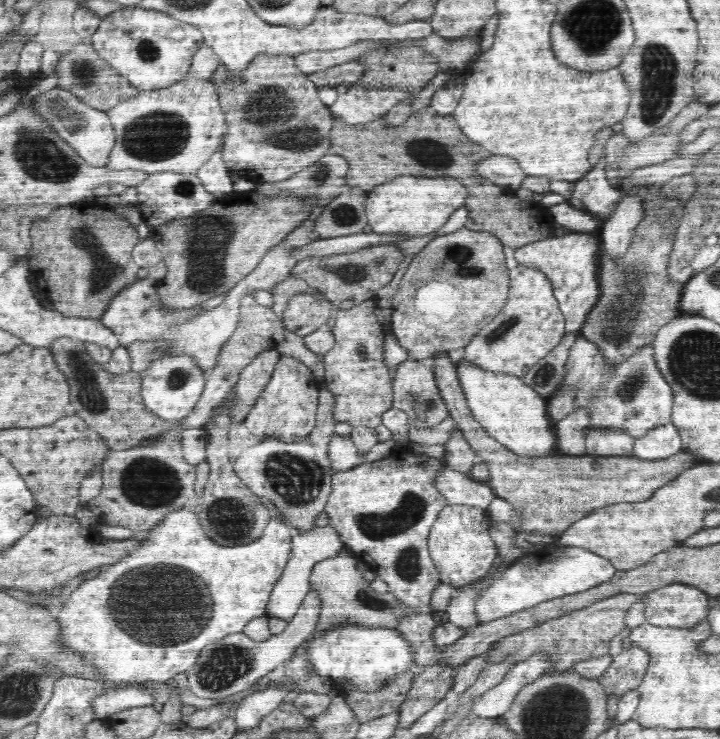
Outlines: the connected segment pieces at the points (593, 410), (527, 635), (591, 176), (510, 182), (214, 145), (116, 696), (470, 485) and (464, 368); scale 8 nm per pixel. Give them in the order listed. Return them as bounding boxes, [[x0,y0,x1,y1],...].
[[552,334,674,439],[489,593,638,672],[569,158,624,224],[476,155,527,192],[108,76,227,175],[91,686,155,719],[435,462,496,509],[455,357,556,457]]

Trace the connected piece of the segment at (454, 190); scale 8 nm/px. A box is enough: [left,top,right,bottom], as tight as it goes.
[366,176,468,239]

